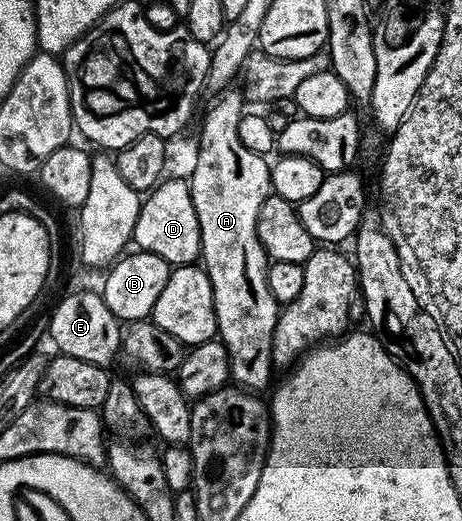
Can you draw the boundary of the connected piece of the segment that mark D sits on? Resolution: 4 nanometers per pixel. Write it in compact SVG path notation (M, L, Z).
M163 178L162 182L143 198L140 217L136 217L132 243L137 250L156 253L156 257L164 257L164 261L174 267L184 267L199 262L202 254L200 225L196 217L196 209L192 205L190 185L185 178Z

